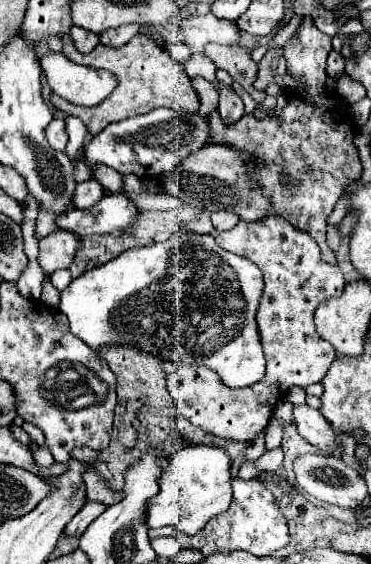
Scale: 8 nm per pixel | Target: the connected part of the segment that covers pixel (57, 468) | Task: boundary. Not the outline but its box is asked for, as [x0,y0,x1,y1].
[39,462,68,480]

